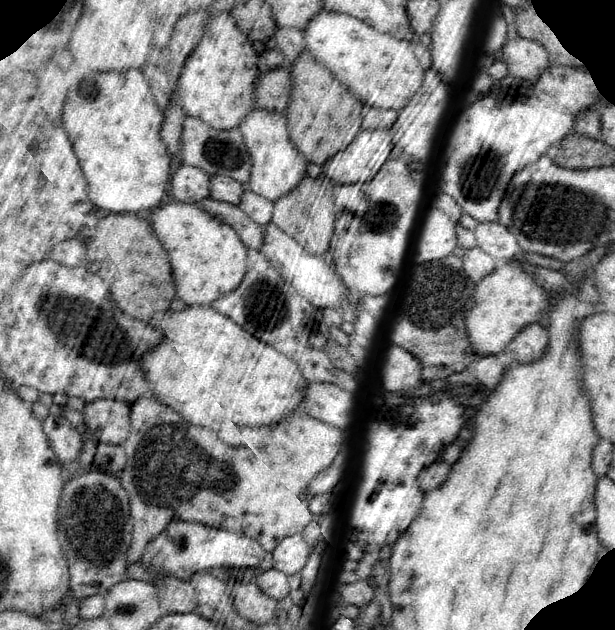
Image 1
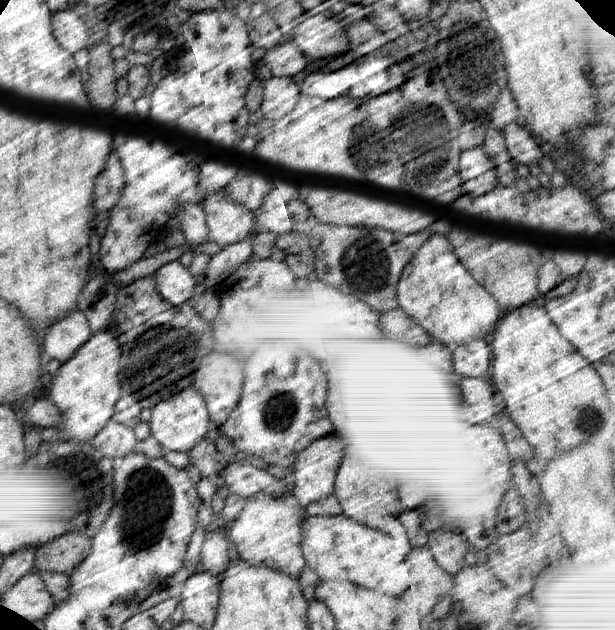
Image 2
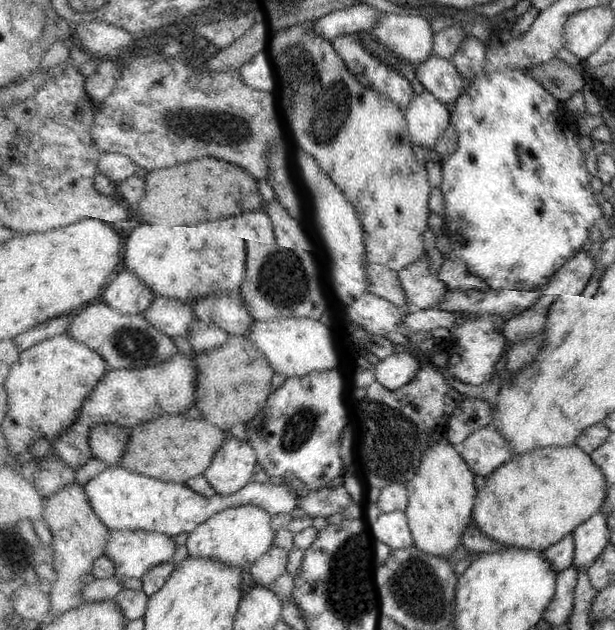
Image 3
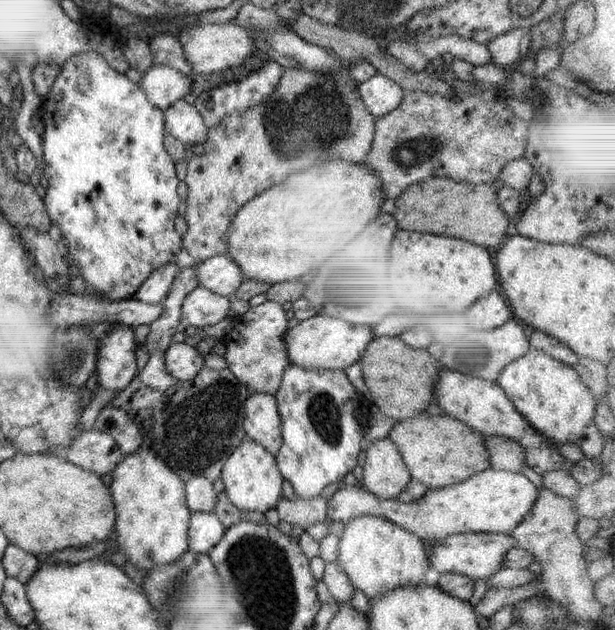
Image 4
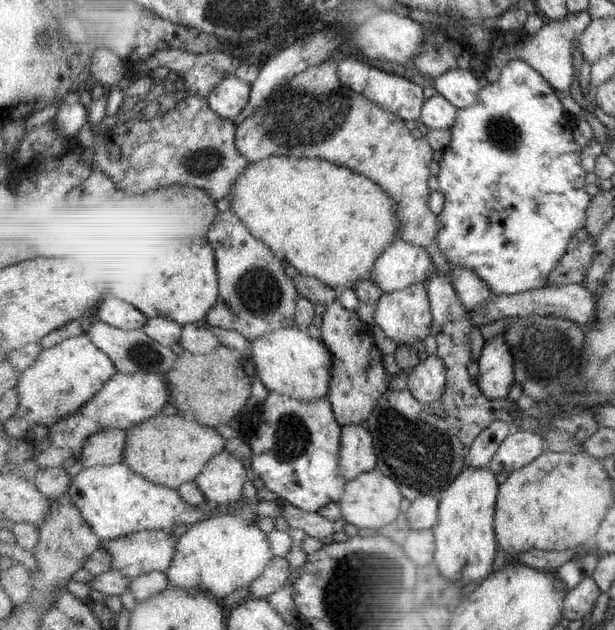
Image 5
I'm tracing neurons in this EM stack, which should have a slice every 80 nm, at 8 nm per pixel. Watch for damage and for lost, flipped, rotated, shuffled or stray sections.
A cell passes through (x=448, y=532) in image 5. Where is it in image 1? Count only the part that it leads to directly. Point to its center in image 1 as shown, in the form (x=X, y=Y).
(x=509, y=298)

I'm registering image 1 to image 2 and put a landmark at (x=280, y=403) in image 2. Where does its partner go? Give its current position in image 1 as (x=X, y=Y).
(x=376, y=226)

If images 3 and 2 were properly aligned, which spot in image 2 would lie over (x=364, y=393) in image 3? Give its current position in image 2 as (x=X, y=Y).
(x=197, y=321)

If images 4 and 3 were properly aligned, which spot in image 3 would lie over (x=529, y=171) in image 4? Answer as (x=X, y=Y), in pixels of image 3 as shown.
(x=102, y=165)

